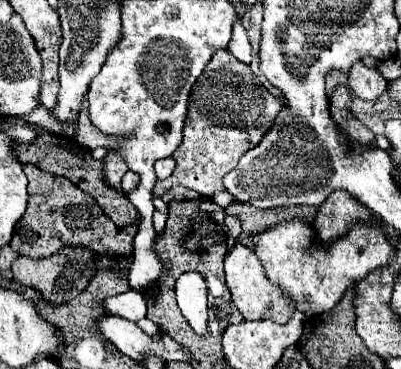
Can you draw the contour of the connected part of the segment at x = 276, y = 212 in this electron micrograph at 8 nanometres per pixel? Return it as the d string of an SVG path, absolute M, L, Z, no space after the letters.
M233 203L227 207L227 213L231 215L239 215L241 217L241 237L239 241L247 247L251 247L249 235L253 233L261 233L265 229L269 229L271 225L283 221L283 219L291 219L291 217L303 217L305 221L313 223L315 221L315 207L309 205L291 205L291 207L273 207L273 209L257 209L253 205L241 205L241 203Z

